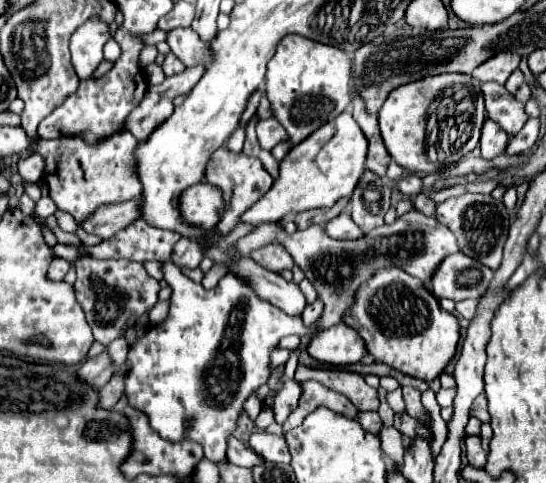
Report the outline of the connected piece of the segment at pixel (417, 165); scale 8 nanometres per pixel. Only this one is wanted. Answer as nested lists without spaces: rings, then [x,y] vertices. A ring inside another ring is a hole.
[[[466,74],[428,76],[428,78],[416,80],[412,84],[404,84],[400,88],[394,88],[378,112],[380,132],[382,132],[384,146],[386,146],[388,154],[392,156],[394,162],[398,162],[410,174],[428,174],[438,168],[426,156],[426,122],[428,122],[428,114],[430,114],[430,104],[442,94],[444,88],[448,88],[452,84],[470,84],[476,90],[480,88],[480,82],[476,84],[476,80]]]

